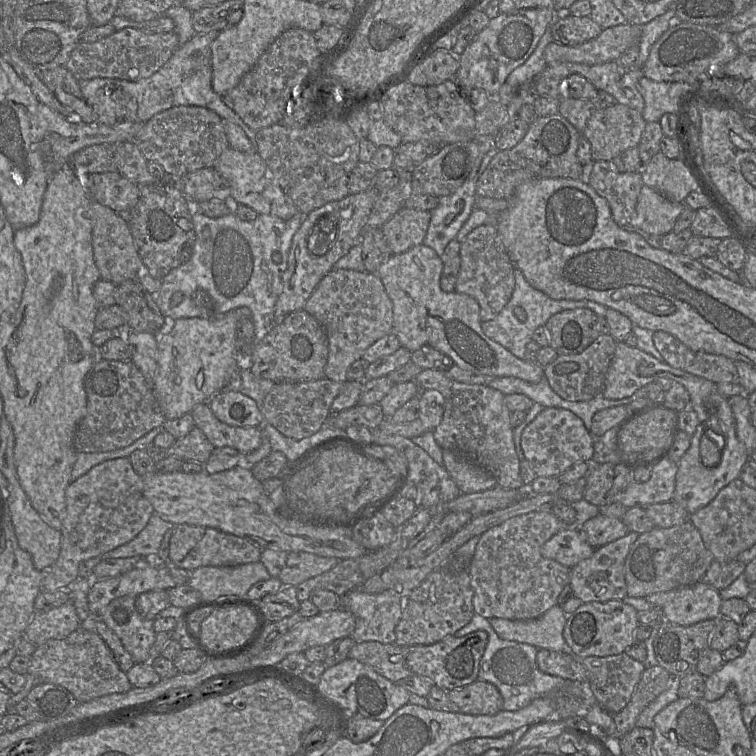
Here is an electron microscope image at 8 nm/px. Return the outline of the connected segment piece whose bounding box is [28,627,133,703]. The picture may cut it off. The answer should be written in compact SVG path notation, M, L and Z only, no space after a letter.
M81 627L64 639L50 639L36 646L28 674L38 679L38 684L52 683L64 687L78 703L113 693L124 693L133 687L102 637L96 631Z

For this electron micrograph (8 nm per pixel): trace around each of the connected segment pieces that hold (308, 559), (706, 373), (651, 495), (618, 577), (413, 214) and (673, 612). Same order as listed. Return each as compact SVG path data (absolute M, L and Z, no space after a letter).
M289 552L278 578L283 585L297 586L329 571L340 561L335 557L321 557L307 552Z
M655 331L653 342L664 361L673 368L714 383L738 383L735 362L726 356L694 351L664 331Z
M667 457L650 469L651 476L647 482L632 481L613 497L612 502L618 502L626 508L631 508L646 507L673 500L678 464Z
M628 532L625 536L597 548L593 555L572 567L569 585L572 587L574 596L583 603L624 600L628 596L625 580L625 560L630 547L638 536L639 534L636 532Z
M401 208L382 227L392 254L402 254L423 244L430 225L431 212Z
M701 581L671 591L653 593L646 599L652 606L662 609L666 621L676 625L689 626L722 617L720 608L723 598L719 590Z

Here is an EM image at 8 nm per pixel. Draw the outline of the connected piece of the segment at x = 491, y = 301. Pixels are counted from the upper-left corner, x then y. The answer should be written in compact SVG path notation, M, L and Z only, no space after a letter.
M481 225L472 230L461 243L461 267L455 291L467 294L480 306L480 320L493 320L510 301L515 288L514 264L494 225Z

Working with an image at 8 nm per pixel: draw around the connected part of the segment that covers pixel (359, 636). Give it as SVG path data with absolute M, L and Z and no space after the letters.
M353 589L339 597L340 608L349 610L355 616L356 627L351 635L355 643L395 643L395 628L402 616L403 596L392 590L369 594Z

